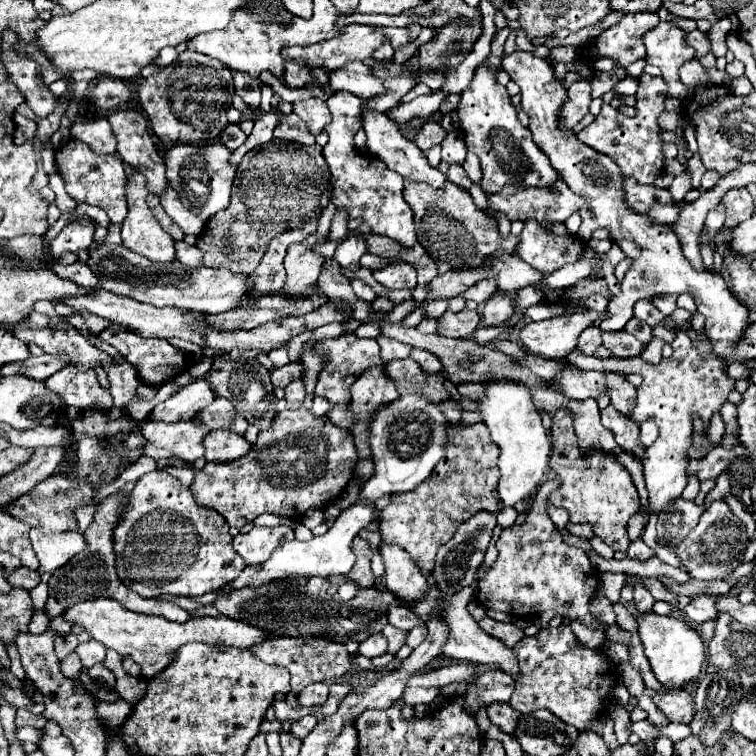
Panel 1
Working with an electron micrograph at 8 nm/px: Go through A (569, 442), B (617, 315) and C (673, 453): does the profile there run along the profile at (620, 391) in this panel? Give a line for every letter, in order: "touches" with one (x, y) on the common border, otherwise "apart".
A: apart
B: apart
C: touches (633, 402)

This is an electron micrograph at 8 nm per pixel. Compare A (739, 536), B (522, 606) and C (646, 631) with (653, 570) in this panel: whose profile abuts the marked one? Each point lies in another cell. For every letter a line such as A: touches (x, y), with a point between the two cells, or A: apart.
A: touches (686, 571)
B: touches (592, 564)
C: apart

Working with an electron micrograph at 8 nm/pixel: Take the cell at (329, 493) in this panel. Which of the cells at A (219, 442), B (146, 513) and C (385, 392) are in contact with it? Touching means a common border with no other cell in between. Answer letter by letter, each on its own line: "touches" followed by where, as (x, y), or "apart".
A: touches (231, 460)
B: touches (208, 507)
C: touches (353, 444)

